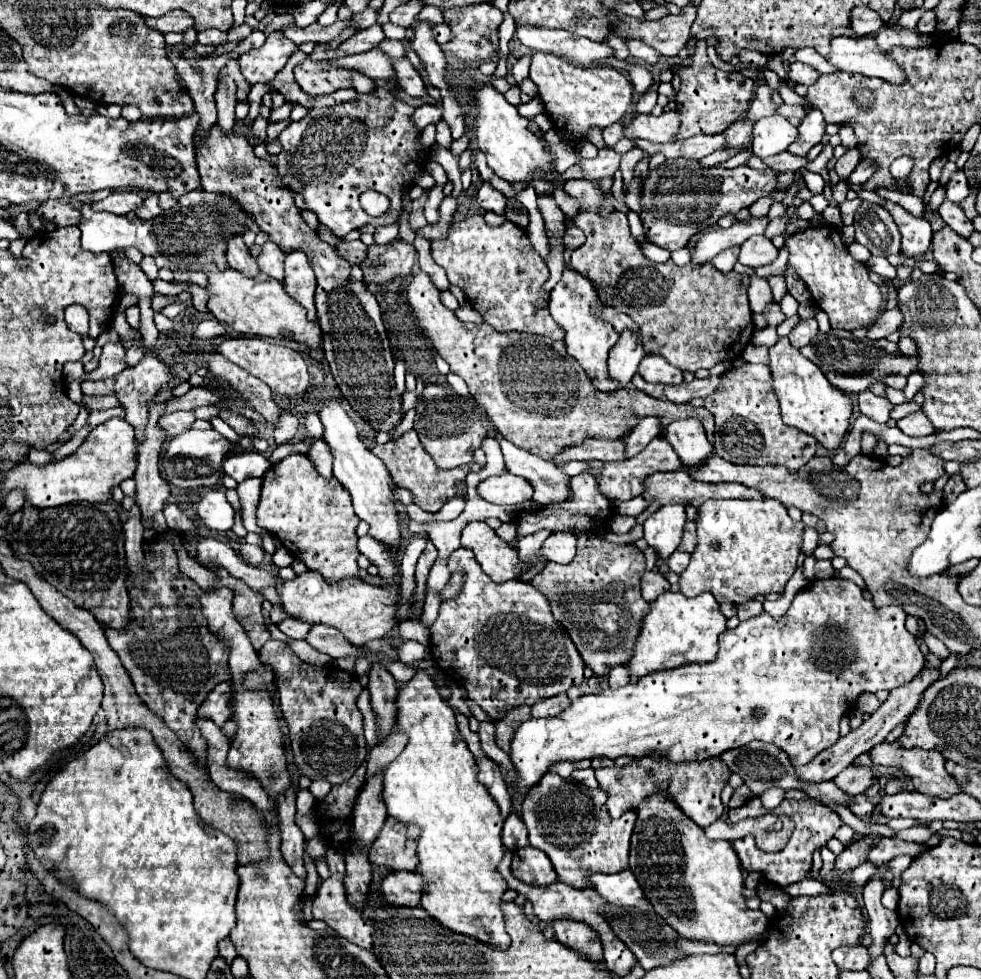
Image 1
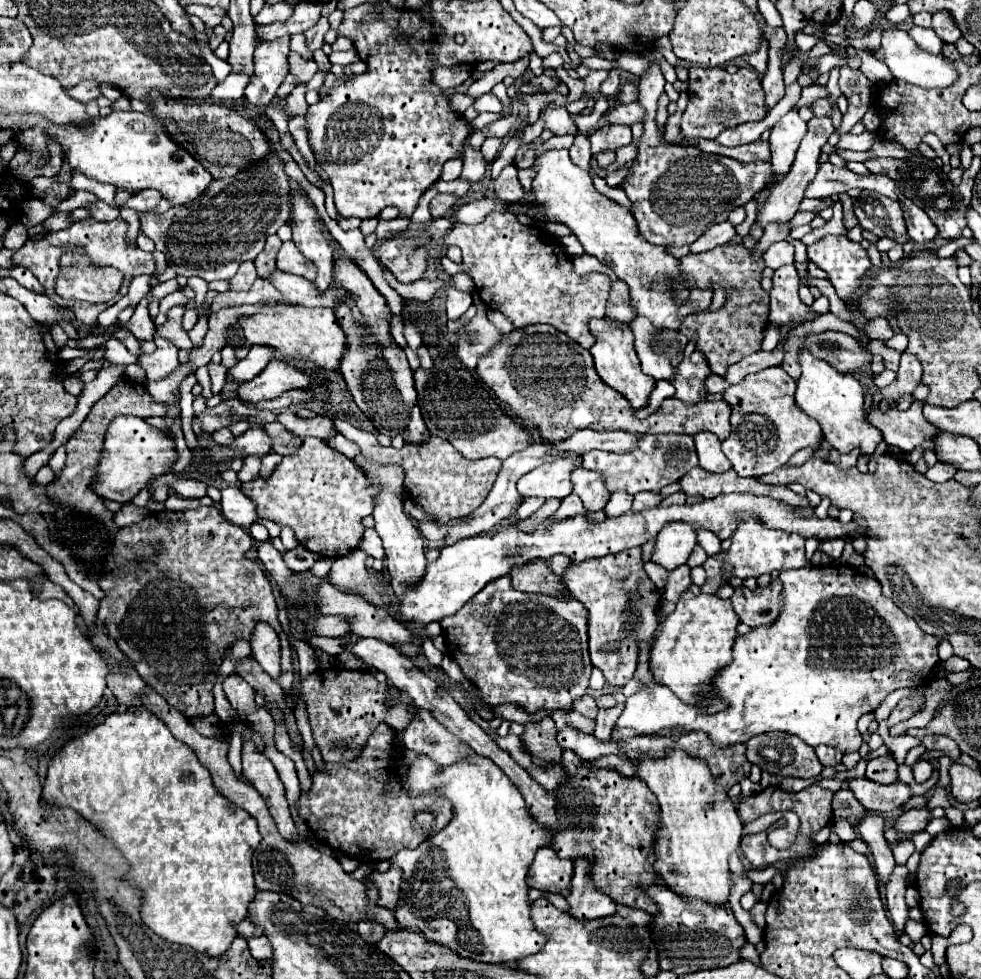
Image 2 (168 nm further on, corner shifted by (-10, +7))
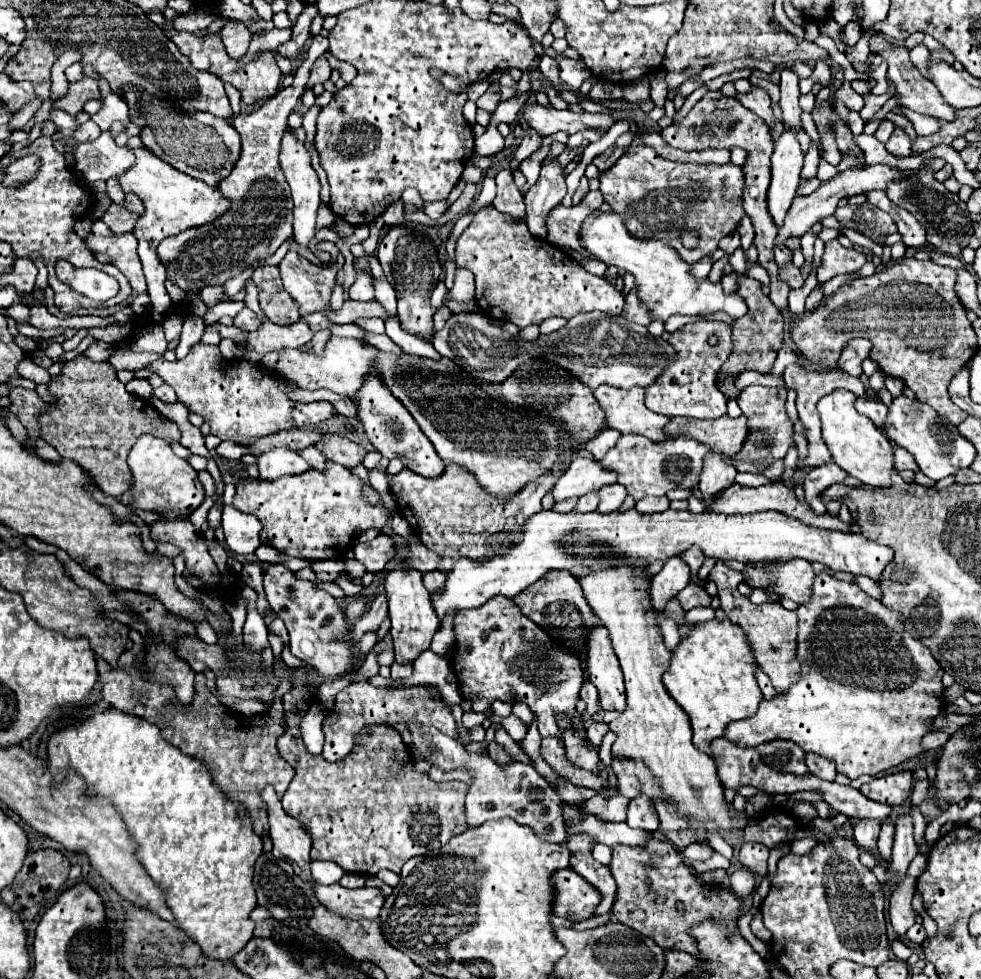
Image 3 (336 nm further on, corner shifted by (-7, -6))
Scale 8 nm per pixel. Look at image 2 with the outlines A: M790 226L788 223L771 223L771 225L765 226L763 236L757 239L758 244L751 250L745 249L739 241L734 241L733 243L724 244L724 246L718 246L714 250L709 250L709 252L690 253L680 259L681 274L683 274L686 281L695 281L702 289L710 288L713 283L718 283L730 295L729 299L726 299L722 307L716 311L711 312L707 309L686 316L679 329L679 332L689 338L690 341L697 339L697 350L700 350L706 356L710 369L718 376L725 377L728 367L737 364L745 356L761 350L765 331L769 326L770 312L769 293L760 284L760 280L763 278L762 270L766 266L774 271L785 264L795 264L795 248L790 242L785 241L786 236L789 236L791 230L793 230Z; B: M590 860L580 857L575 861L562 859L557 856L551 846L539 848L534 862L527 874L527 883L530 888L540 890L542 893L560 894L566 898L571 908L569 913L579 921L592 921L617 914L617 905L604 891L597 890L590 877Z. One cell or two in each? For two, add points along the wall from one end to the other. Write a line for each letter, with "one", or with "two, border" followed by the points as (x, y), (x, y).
A: two, border (784, 241), (773, 242), (762, 254), (766, 265)
B: two, border (573, 861), (573, 874), (566, 897)

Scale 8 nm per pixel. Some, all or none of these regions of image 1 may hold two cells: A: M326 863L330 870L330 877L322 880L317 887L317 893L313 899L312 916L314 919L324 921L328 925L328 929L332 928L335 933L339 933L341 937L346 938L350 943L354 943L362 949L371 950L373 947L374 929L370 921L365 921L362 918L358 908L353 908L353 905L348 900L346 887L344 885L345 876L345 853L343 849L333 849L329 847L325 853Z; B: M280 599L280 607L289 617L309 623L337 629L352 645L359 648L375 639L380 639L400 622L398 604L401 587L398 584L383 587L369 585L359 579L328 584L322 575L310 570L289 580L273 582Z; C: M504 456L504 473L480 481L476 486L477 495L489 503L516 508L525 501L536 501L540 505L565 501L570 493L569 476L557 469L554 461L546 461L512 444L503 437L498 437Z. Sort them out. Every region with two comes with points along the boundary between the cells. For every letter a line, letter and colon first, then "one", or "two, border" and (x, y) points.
A: one
B: one
C: two, border (504, 471), (512, 472), (525, 478), (529, 482), (533, 498)

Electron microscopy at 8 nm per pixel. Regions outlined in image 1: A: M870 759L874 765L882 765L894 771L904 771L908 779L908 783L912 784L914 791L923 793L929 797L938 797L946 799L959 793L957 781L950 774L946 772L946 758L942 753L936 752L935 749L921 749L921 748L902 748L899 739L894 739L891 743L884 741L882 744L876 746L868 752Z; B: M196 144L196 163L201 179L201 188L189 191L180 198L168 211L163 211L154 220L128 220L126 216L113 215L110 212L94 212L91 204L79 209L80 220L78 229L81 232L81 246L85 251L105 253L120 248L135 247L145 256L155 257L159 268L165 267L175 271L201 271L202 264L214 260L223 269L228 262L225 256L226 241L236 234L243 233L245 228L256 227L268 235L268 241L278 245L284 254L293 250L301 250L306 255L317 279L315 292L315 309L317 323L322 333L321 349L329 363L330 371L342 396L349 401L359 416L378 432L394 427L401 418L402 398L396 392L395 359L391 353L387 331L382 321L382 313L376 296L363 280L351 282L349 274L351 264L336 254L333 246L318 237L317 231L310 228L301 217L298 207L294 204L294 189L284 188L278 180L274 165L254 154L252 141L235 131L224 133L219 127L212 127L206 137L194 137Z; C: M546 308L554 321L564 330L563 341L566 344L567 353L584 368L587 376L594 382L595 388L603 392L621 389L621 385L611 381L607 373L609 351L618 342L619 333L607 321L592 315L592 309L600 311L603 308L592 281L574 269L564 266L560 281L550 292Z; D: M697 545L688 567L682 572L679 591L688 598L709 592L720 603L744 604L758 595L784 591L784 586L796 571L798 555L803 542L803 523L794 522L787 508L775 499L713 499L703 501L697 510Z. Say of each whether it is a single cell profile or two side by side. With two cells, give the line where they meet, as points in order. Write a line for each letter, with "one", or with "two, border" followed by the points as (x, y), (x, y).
A: one
B: two, border (201, 188), (228, 196), (254, 224)
C: one
D: one

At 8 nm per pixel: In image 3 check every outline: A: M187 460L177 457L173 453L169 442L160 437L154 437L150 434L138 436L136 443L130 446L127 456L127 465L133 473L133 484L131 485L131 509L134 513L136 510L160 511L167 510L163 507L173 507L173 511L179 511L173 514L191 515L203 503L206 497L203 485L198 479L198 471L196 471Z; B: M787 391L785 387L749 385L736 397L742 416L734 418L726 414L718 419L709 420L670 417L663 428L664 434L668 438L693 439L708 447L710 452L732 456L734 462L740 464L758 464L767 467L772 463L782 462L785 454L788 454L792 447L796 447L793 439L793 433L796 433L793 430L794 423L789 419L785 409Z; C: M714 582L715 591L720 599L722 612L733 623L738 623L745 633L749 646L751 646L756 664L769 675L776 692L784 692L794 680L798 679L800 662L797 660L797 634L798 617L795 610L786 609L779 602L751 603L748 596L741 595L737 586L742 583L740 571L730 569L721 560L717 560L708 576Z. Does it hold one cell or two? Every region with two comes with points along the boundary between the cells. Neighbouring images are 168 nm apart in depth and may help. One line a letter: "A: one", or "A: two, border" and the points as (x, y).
A: one
B: two, border (742, 416), (745, 418), (747, 434), (741, 443), (740, 449), (732, 456)
C: one

